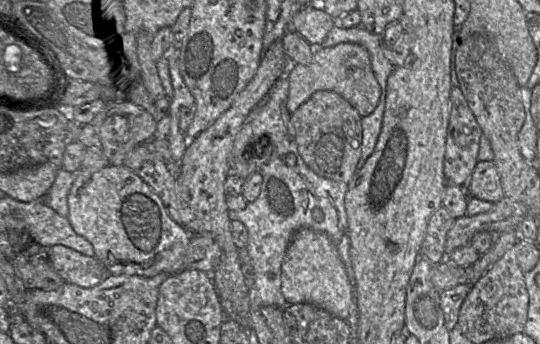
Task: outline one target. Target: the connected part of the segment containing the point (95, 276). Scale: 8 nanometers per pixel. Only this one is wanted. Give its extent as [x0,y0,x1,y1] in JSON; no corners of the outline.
[46,245,111,288]

